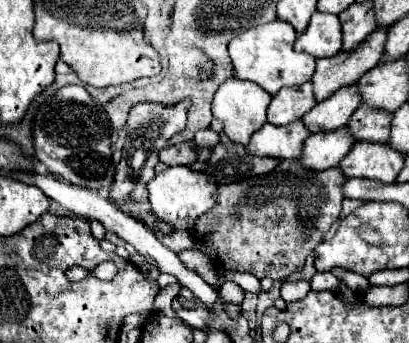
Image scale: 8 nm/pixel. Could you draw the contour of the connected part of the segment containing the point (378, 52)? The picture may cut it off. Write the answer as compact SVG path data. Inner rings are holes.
M376 28L358 48L352 52L340 52L330 58L316 60L316 72L312 76L316 104L332 96L336 90L352 86L382 58L386 30Z

